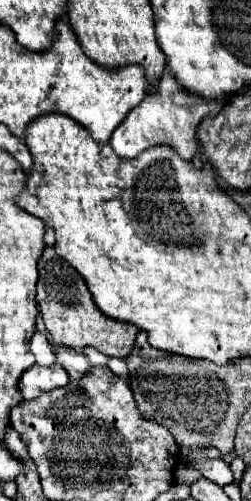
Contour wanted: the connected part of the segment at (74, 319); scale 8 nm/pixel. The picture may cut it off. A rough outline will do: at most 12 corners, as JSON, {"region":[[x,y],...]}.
{"region":[[53,248],[37,306],[51,340],[127,358],[137,326],[107,318]]}

